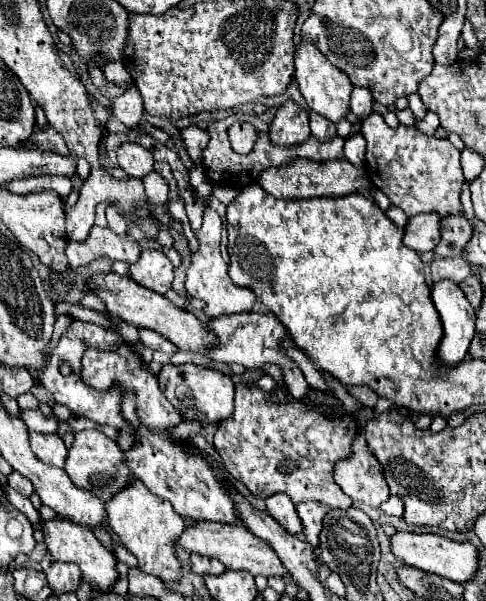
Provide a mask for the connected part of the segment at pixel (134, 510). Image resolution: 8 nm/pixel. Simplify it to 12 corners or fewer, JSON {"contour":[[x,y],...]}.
{"contour":[[134,480],[104,506],[138,570],[180,582],[184,518]]}

